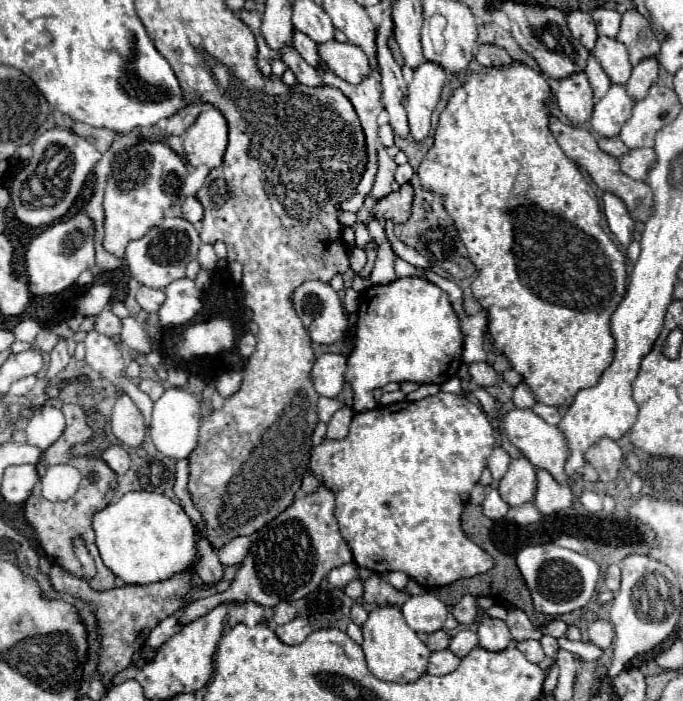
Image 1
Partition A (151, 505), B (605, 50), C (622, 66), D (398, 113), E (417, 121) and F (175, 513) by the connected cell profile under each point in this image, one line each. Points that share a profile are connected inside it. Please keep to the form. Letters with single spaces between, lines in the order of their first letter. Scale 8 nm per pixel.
A F
B C
D
E

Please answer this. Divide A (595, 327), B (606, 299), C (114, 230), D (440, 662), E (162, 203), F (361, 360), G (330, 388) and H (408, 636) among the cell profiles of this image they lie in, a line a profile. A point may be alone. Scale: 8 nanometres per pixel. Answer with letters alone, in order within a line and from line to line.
A B
C E
D
F
G
H

